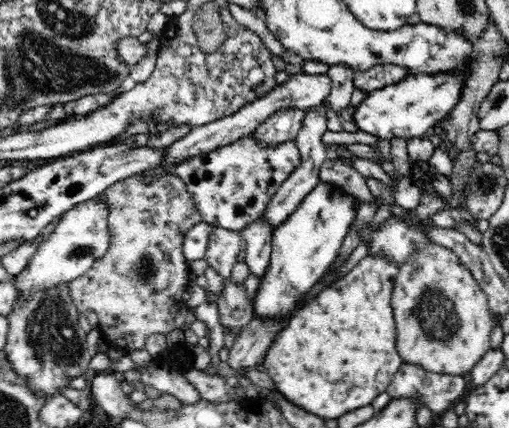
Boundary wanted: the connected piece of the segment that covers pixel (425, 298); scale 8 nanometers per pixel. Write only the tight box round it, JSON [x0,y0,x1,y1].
[390,243,493,377]

